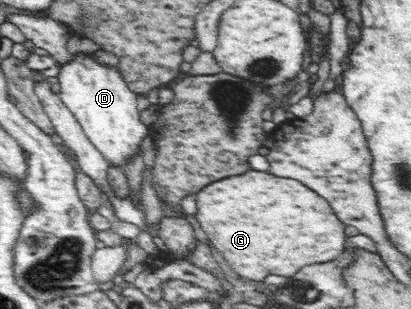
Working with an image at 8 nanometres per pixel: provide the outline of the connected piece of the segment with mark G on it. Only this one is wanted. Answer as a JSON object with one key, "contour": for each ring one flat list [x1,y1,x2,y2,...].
{"contour":[[246,171,205,185,194,197,197,205,195,217,207,238,220,251,230,269,247,280,264,281,264,277,272,273,292,277,304,265,336,259,348,244,344,232,346,224,334,215,328,201,294,179,280,179,262,171]]}

